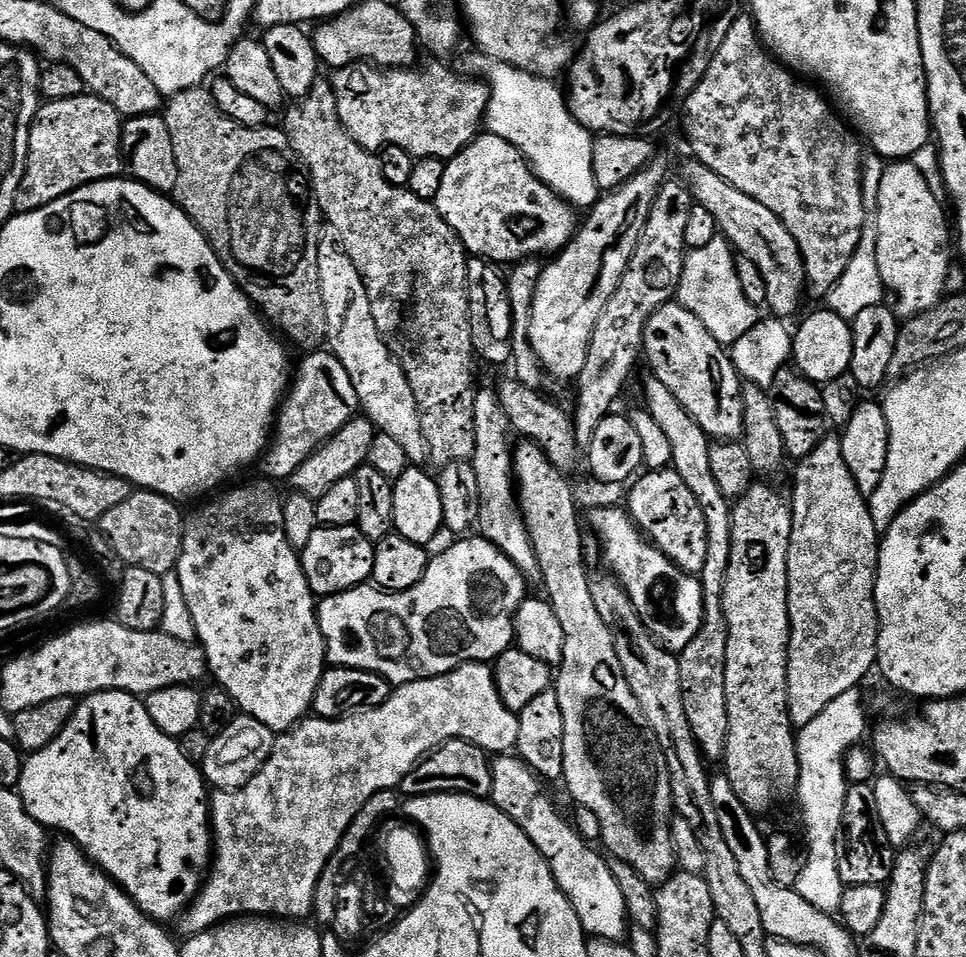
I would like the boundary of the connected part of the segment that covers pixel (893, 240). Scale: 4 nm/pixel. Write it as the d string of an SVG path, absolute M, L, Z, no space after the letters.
M912 162L889 163L878 186L874 215L878 274L882 274L884 291L890 297L897 317L909 318L929 312L945 295L950 271L950 220L944 217L944 208L935 190Z

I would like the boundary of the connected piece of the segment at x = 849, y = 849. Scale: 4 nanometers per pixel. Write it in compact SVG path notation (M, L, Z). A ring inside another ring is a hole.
M871 783L852 784L846 794L844 807L844 830L838 845L840 881L846 886L887 885L896 865L897 849L892 847L890 838L878 818L875 790Z

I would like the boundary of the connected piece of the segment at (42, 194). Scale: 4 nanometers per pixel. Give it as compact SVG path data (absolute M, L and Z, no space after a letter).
M91 94L41 103L30 130L28 161L16 195L16 212L33 212L74 190L99 180L119 177L122 172L122 117L110 102Z

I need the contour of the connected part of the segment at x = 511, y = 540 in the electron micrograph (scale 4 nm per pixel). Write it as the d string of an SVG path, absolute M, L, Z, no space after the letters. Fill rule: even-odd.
M489 386L489 388L481 387L476 393L474 398L474 454L471 458L471 466L474 470L474 474L478 477L478 494L480 495L480 519L478 521L479 535L483 536L485 540L490 541L494 546L498 546L502 550L502 554L506 554L506 558L510 558L510 562L514 562L514 566L518 566L518 570L524 575L525 581L534 582L540 580L540 566L538 564L538 554L534 554L534 546L530 542L530 534L526 530L524 525L524 515L520 513L520 502L518 499L518 493L516 491L516 482L514 479L514 473L512 470L512 454L514 451L514 433L512 430L512 424L509 422L506 416L506 410L502 410L500 405L500 399L496 393L495 387Z

